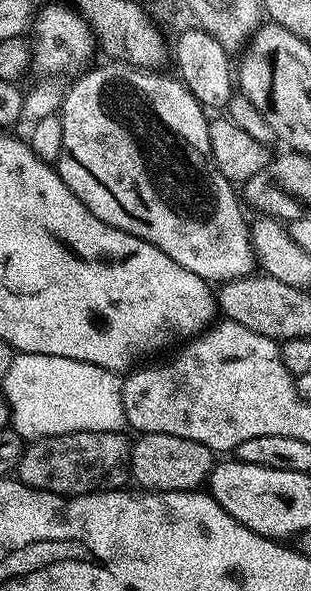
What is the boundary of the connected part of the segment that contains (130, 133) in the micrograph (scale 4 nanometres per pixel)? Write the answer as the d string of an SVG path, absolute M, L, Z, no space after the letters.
M110 60L105 63L107 66L98 66L95 70L90 70L87 74L82 74L74 83L69 83L66 98L62 102L62 109L60 117L62 119L62 127L64 128L64 144L62 145L62 154L58 157L56 169L60 177L64 180L64 184L68 184L68 188L78 197L80 201L86 205L88 212L92 212L92 216L96 216L100 220L104 220L106 226L111 226L117 230L128 232L132 236L140 236L140 240L148 240L148 244L152 244L156 248L160 248L160 252L164 252L164 256L172 256L172 260L176 260L176 264L180 264L180 268L188 268L188 272L196 272L196 276L200 276L204 281L211 284L221 284L230 282L233 278L242 278L243 275L251 273L255 269L256 259L254 256L254 248L250 243L250 232L248 227L248 218L242 215L242 206L238 203L238 198L234 195L235 187L228 179L220 172L220 168L216 168L216 160L212 156L212 144L208 144L208 128L210 127L208 121L207 111L202 107L198 101L192 96L192 92L188 92L188 88L177 77L162 74L166 72L159 72L154 68L143 68L141 66L131 66L129 62L119 62L117 60Z

